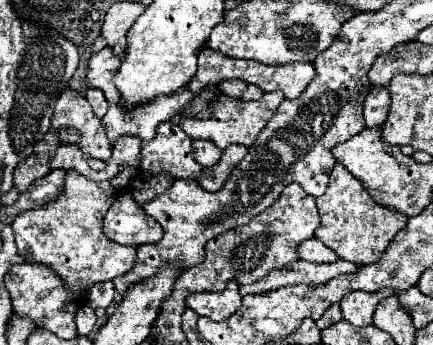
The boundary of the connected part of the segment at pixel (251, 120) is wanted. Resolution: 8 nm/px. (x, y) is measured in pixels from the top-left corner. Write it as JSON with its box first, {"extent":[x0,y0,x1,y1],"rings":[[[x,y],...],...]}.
{"extent":[179,92,283,150],"rings":[[[267,92],[263,94],[261,100],[257,102],[237,102],[227,98],[225,94],[219,96],[217,102],[211,104],[211,112],[213,116],[209,120],[193,120],[193,118],[181,118],[179,126],[183,126],[183,130],[193,138],[201,138],[201,140],[213,140],[221,150],[225,150],[229,144],[243,144],[243,146],[251,146],[255,142],[255,138],[259,136],[259,132],[263,130],[263,126],[273,118],[277,106],[283,102],[283,94],[275,94],[275,92]]]}

